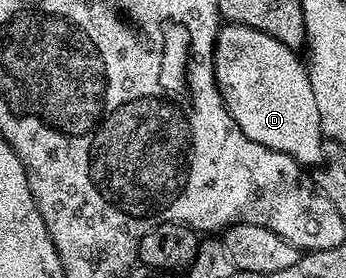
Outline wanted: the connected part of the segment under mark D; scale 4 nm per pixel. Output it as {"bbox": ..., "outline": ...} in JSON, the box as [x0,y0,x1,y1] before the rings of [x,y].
{"bbox":[215,23,325,166],"outline":[[[224,23],[215,39],[215,81],[233,122],[250,140],[289,154],[300,166],[319,166],[325,160],[321,114],[317,114],[308,65],[299,61],[299,55],[261,30]]]}

